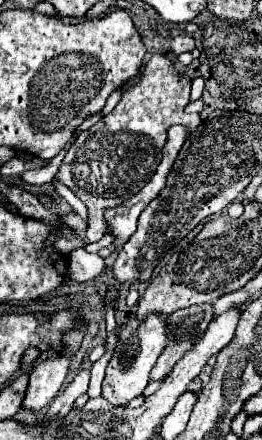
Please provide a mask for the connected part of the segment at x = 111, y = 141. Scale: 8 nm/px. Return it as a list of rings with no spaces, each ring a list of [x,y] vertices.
[[[154,55],[148,65],[142,69],[136,85],[128,87],[122,93],[120,103],[114,111],[102,117],[88,131],[80,133],[76,143],[70,147],[64,163],[56,175],[70,191],[86,205],[88,223],[86,235],[68,239],[56,239],[56,253],[68,257],[74,249],[84,247],[88,243],[96,243],[102,239],[106,221],[104,211],[122,205],[132,195],[136,195],[156,173],[156,167],[162,157],[162,147],[166,143],[166,131],[170,125],[182,123],[188,129],[200,125],[198,115],[186,115],[184,107],[190,103],[190,77],[178,73],[170,59],[164,55]]]

